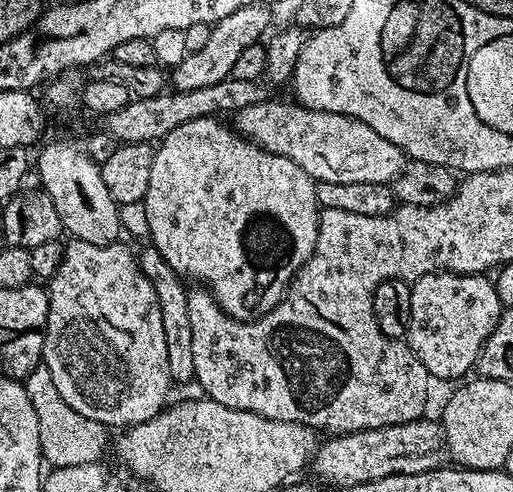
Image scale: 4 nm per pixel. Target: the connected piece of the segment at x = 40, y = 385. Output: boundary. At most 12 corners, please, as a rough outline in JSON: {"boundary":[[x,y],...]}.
{"boundary":[[47,370],[24,386],[42,458],[58,469],[101,460],[107,426],[58,393]]}

